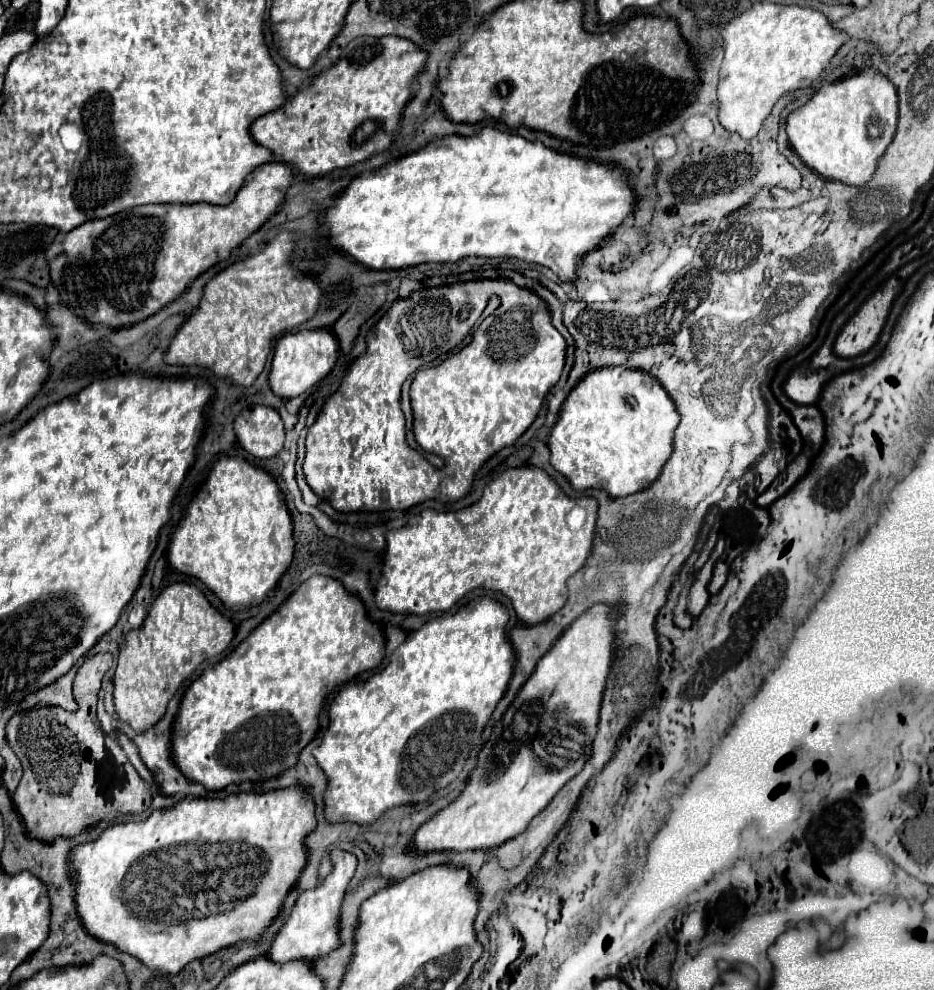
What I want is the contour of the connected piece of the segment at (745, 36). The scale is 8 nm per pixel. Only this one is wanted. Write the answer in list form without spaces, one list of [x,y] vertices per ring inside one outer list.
[[[755,3],[749,11],[745,11],[745,13],[739,15],[739,17],[735,17],[735,19],[733,19],[731,23],[727,23],[725,29],[721,31],[721,45],[725,43],[725,57],[723,57],[723,63],[721,63],[721,71],[719,71],[719,87],[717,87],[717,95],[719,95],[719,103],[721,103],[721,107],[719,107],[719,121],[721,121],[729,131],[739,133],[743,139],[751,139],[751,137],[755,137],[755,135],[759,133],[763,121],[771,115],[773,105],[775,105],[781,97],[785,97],[785,95],[793,95],[793,93],[797,93],[797,91],[801,91],[801,89],[807,89],[807,87],[811,87],[811,83],[813,83],[815,79],[821,79],[823,71],[831,65],[831,59],[835,57],[835,53],[837,53],[847,41],[849,41],[849,35],[847,35],[845,31],[833,27],[831,21],[829,21],[821,11],[817,11],[817,9],[813,9],[813,7],[777,5],[777,3]]]

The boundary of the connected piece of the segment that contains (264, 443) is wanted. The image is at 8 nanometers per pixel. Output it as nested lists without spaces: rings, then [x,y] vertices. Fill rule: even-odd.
[[[265,405],[243,409],[235,419],[239,445],[259,459],[273,459],[285,441],[285,427],[279,413]]]

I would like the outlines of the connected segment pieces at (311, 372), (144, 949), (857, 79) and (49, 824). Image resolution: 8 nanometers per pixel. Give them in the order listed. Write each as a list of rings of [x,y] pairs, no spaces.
[[[301,329],[297,333],[283,335],[275,345],[275,355],[271,361],[271,373],[269,373],[271,391],[283,399],[293,399],[305,393],[333,369],[337,357],[339,357],[339,343],[335,335],[327,329],[315,329],[315,331]]]
[[[291,785],[287,789],[277,791],[265,791],[265,793],[233,793],[225,799],[181,799],[173,807],[151,811],[151,815],[141,823],[123,823],[113,825],[105,829],[95,841],[79,845],[71,853],[71,873],[77,881],[77,909],[81,911],[81,921],[85,923],[85,929],[95,935],[97,939],[115,945],[119,951],[125,951],[133,957],[137,957],[143,965],[147,965],[151,971],[165,971],[165,973],[179,973],[187,963],[195,959],[209,957],[225,947],[231,947],[241,941],[257,941],[263,937],[263,933],[271,927],[269,923],[275,921],[279,915],[287,895],[295,889],[301,873],[307,865],[307,847],[305,839],[317,829],[315,821],[315,801],[307,795],[303,785]]]
[[[863,69],[833,85],[823,85],[785,123],[791,147],[807,167],[825,179],[845,185],[865,185],[897,129],[897,91],[885,75]]]
[[[111,653],[89,657],[79,667],[75,675],[75,701],[79,709],[75,713],[49,705],[35,705],[31,709],[15,713],[7,723],[7,741],[23,765],[23,779],[13,793],[13,803],[25,823],[27,833],[39,841],[53,843],[59,837],[73,839],[103,819],[115,821],[117,817],[127,813],[143,813],[145,809],[149,809],[153,795],[157,793],[155,785],[139,777],[139,773],[127,761],[123,749],[111,735],[105,735],[97,719],[97,693],[101,689],[101,679],[109,667]]]

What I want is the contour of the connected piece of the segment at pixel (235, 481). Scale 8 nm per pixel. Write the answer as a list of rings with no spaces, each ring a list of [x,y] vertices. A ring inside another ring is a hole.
[[[243,457],[219,459],[201,493],[191,503],[185,519],[177,527],[169,545],[169,561],[183,575],[203,581],[227,607],[261,605],[271,589],[279,583],[293,559],[293,523],[281,489],[275,479],[259,467],[249,465]]]

